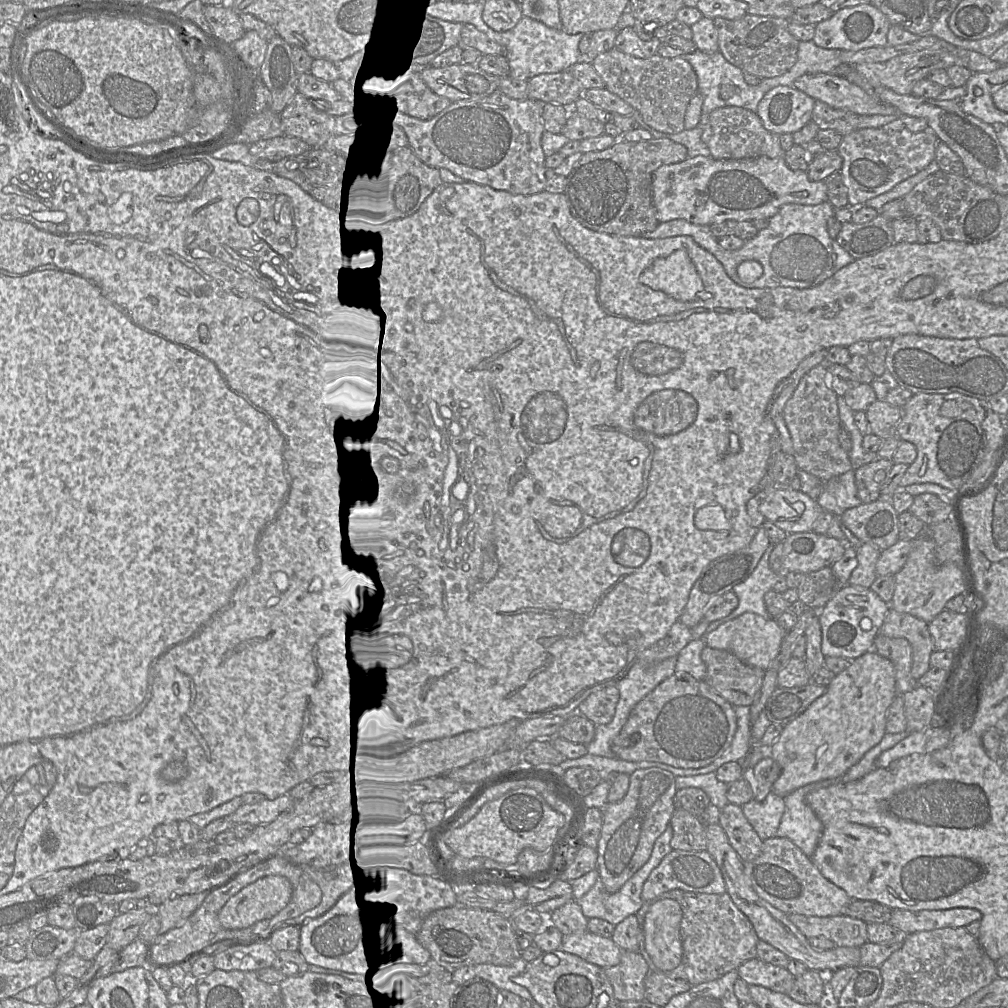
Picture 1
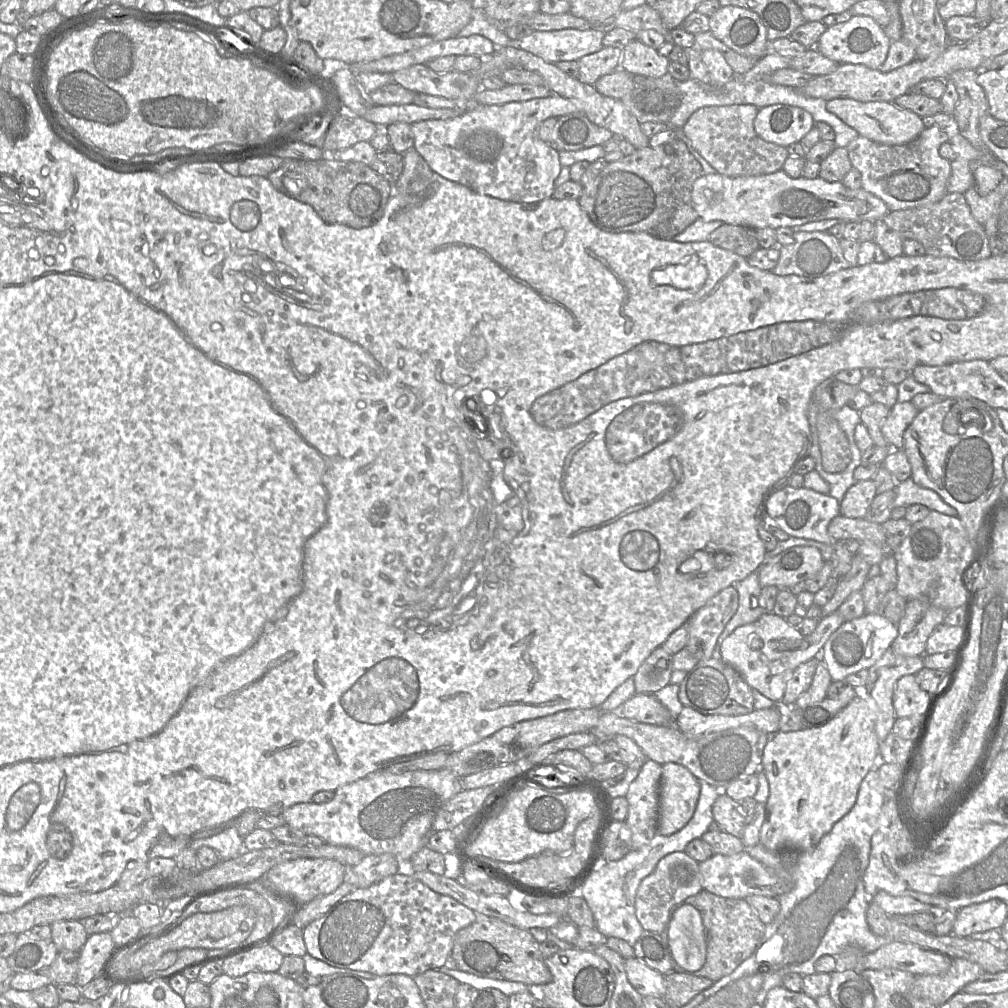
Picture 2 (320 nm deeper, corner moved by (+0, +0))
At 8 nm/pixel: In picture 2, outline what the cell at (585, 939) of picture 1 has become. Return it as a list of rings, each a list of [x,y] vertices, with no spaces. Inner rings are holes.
[[[636,957],[625,959],[625,971],[630,984],[643,997],[663,997],[666,992],[664,975]]]

